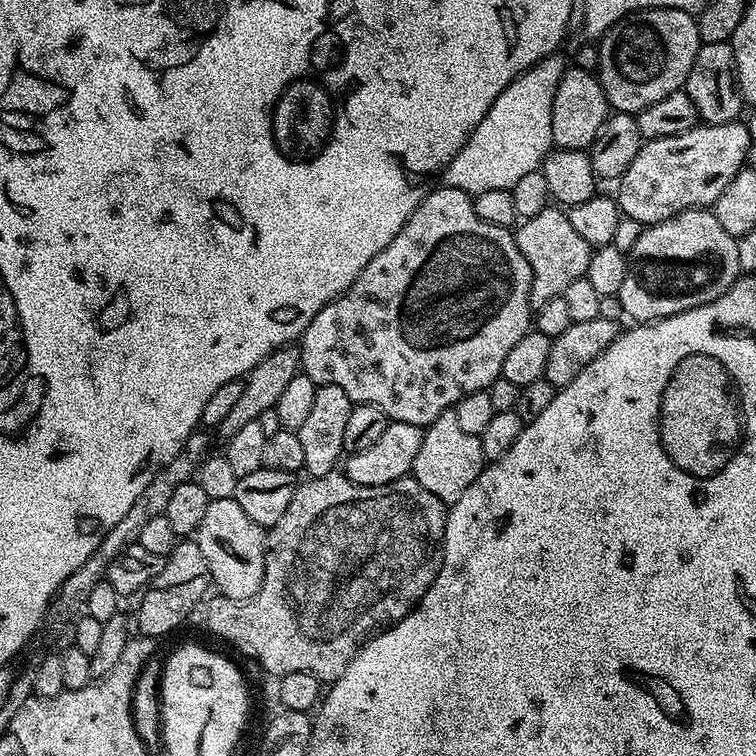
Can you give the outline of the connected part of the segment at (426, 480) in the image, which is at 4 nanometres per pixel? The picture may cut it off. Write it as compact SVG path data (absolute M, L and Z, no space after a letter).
M449 410L438 414L438 418L434 418L434 422L424 428L422 447L414 458L410 475L413 480L426 486L426 490L430 490L434 498L451 506L458 502L458 498L462 498L462 494L466 494L466 490L470 490L470 486L485 467L480 438L474 434L466 434L466 430L462 430L462 425L458 422L458 414Z

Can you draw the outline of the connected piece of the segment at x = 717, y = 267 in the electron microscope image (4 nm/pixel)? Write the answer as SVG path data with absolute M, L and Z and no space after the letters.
M691 208L674 218L663 220L661 224L645 227L638 242L632 247L626 282L622 282L619 295L625 317L629 321L632 319L632 322L665 320L668 316L712 304L714 298L726 294L726 290L730 290L730 286L734 286L741 275L736 241L737 237L726 234L715 211L708 208Z

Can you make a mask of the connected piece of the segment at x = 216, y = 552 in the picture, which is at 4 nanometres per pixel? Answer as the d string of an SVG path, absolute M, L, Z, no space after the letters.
M235 498L209 500L206 518L202 518L202 526L198 526L194 539L198 550L202 550L202 558L206 558L212 583L218 586L220 595L227 600L249 600L260 593L264 581L266 530L238 506Z

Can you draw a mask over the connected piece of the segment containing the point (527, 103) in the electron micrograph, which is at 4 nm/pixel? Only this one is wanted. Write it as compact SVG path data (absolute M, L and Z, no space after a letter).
M549 58L510 82L490 106L486 118L478 122L462 150L458 150L456 157L443 169L443 183L469 194L482 190L511 190L520 178L537 171L553 147L552 104L565 71L565 65L560 65L556 58Z

